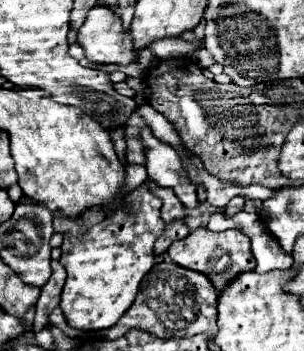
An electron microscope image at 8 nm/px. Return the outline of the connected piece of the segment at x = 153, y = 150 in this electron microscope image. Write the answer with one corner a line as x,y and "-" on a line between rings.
147,126
141,128
141,142
145,146
145,166
147,166
149,178
161,186
173,188
177,198
189,210
197,208
199,206
197,192
195,192
193,184
189,184
189,180
181,168
181,160
179,160
177,152
169,144
157,140

